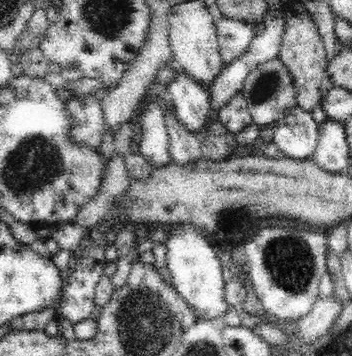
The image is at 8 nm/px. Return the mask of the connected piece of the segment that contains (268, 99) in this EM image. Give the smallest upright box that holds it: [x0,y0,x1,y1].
[241,56,296,126]

